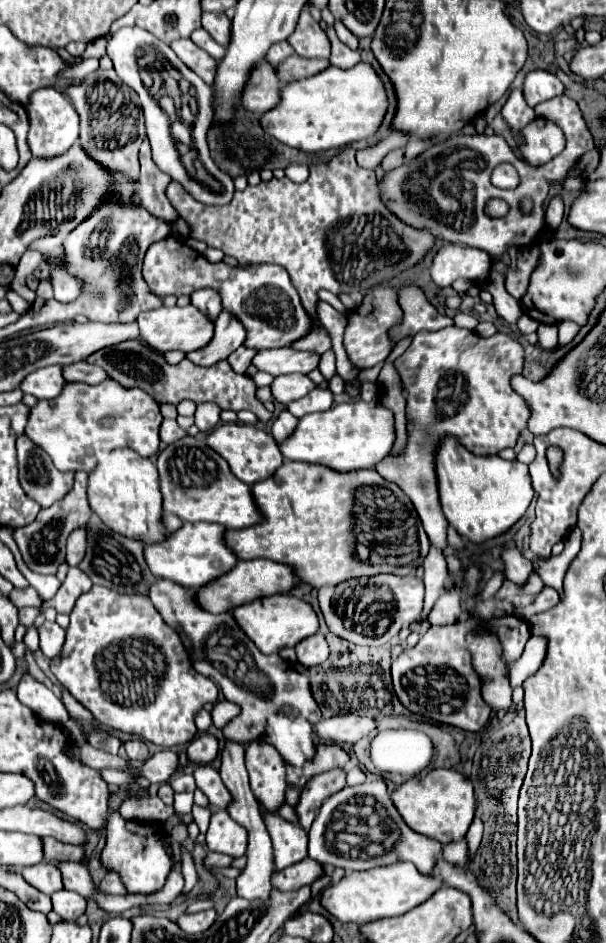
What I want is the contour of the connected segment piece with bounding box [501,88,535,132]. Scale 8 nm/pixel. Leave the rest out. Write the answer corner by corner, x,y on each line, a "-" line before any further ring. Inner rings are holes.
521,88
511,90
511,94
509,94
509,100
505,102
501,114
503,114
507,126
509,126
513,132
517,132
519,128
527,126
527,124
535,118
535,112
533,112
531,106
527,106
-
511,94
521,94
521,96
511,96

